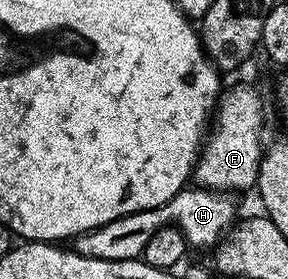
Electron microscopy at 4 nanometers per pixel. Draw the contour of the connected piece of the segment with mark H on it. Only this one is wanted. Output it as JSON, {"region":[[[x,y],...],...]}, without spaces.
{"region":[[[194,185],[181,190],[165,205],[145,209],[137,213],[129,213],[125,217],[117,217],[117,221],[109,221],[92,231],[76,235],[73,250],[81,257],[100,259],[101,261],[129,261],[142,256],[149,237],[157,233],[157,229],[173,226],[185,237],[188,248],[214,248],[220,239],[226,236],[236,222],[235,203],[230,194],[221,191],[205,191]]]}

